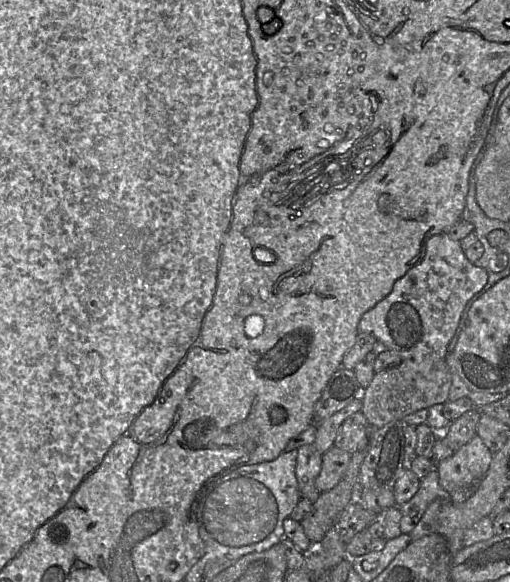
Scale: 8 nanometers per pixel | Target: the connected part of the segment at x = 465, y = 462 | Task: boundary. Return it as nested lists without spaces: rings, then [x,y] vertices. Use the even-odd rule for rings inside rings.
[[[476,435],[453,455],[436,464],[439,484],[449,493],[453,504],[461,504],[473,495],[493,456]]]

